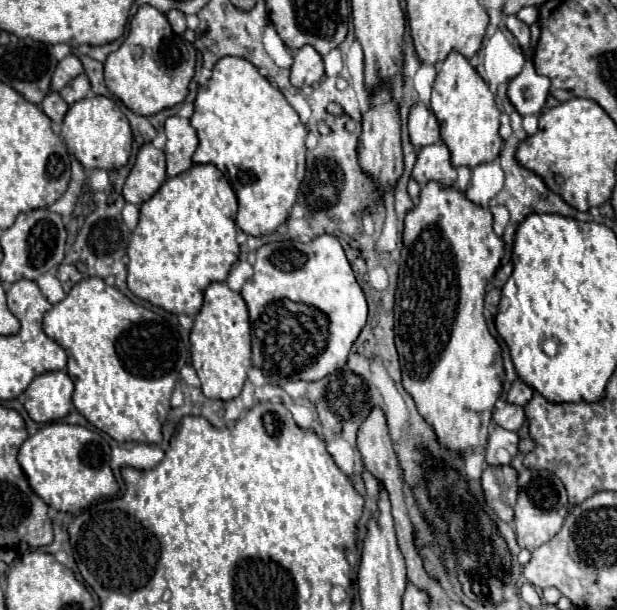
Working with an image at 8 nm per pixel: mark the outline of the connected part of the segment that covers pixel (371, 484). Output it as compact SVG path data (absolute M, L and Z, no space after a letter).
M368 470L362 472L362 478L364 478L364 484L366 484L366 492L368 492L368 496L376 500L376 496L378 496L378 480L376 480Z

